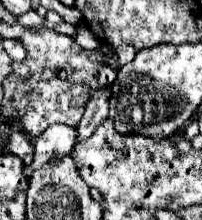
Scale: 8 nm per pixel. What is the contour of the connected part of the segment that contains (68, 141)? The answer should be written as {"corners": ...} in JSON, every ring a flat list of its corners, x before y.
{"corners":[[51,125,47,127,47,131,43,131,43,135,35,137,35,159,31,165,27,165,23,169,23,173,27,173,27,179,31,177,33,171,41,169,43,165,49,165,55,159,61,159,63,153,67,151,67,155,73,149,77,131,73,127,67,125]]}

